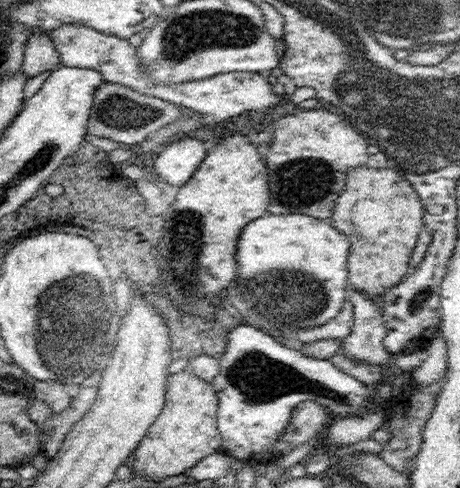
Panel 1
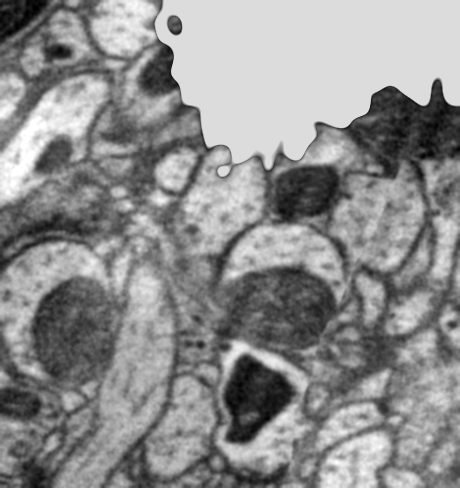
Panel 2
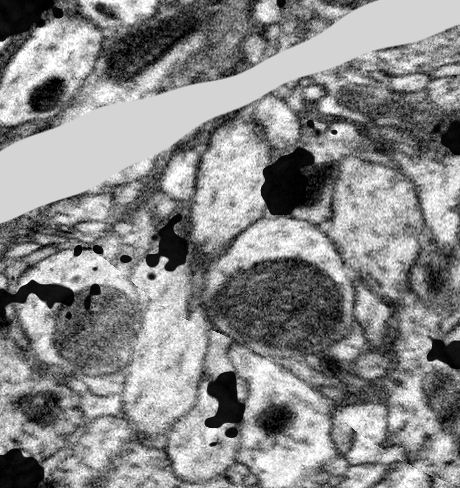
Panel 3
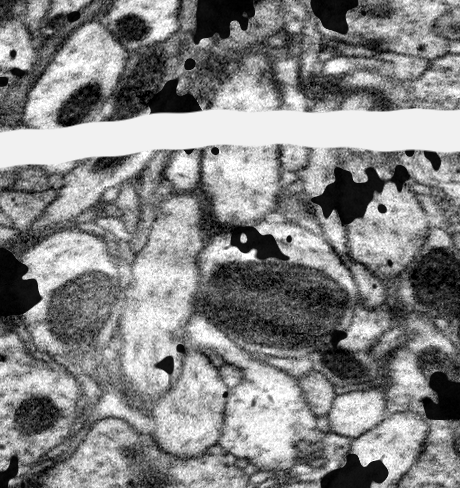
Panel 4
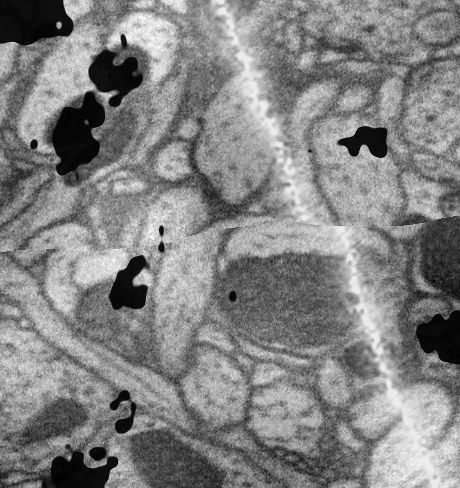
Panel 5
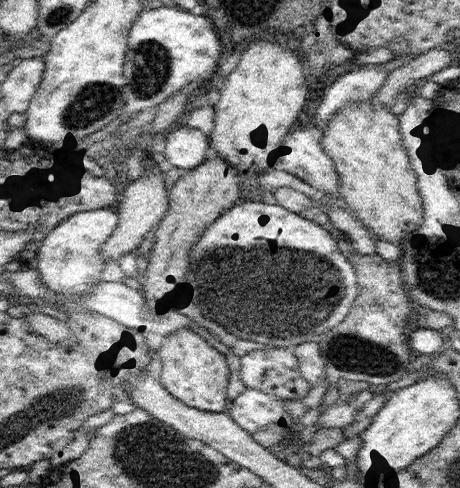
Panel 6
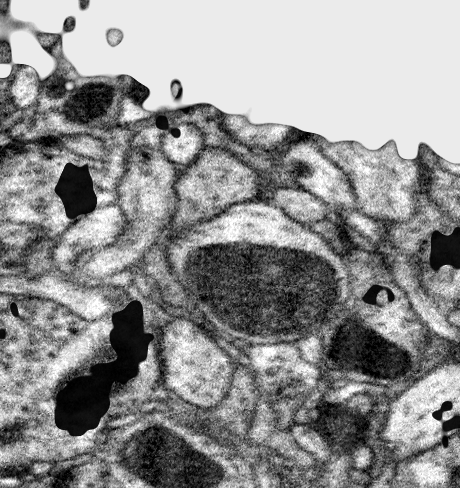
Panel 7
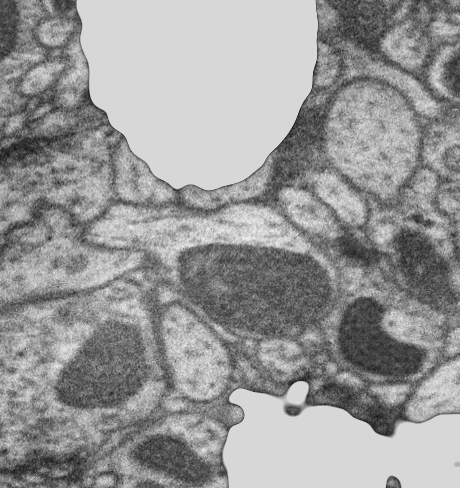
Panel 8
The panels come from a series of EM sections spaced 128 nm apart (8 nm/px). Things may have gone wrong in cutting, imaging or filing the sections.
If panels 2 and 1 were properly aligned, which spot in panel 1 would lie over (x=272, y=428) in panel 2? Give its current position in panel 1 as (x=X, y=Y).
(x=275, y=417)

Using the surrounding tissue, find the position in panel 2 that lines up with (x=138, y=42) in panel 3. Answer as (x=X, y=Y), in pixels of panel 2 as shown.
(x=153, y=77)

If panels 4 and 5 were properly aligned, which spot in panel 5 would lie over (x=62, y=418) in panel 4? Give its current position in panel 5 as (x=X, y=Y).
(x=82, y=416)

